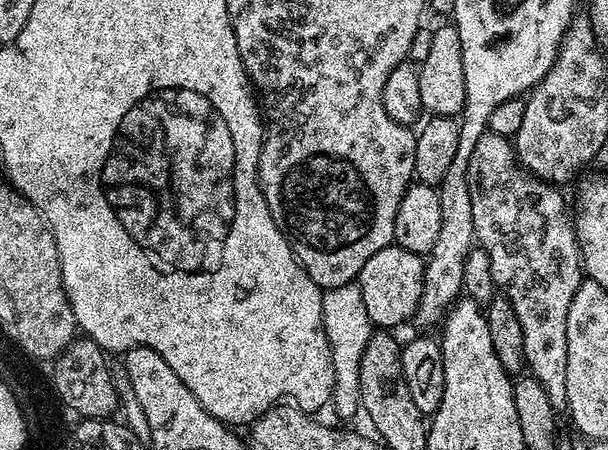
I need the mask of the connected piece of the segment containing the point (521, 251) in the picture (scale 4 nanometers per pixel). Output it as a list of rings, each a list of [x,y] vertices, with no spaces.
[[[486,133],[474,145],[474,153],[470,153],[470,165],[468,166],[468,184],[470,185],[470,205],[474,209],[474,233],[476,243],[490,257],[490,273],[496,282],[499,294],[505,295],[518,313],[518,321],[522,325],[522,337],[524,338],[524,357],[527,370],[538,381],[542,381],[542,389],[550,396],[550,405],[558,413],[567,412],[566,401],[566,313],[570,313],[570,301],[574,301],[574,293],[578,293],[578,285],[582,281],[582,260],[580,257],[580,242],[576,240],[576,228],[570,211],[564,208],[564,199],[559,195],[557,188],[551,183],[544,183],[538,176],[525,171],[516,157],[516,149],[513,140],[506,135],[494,135]]]

